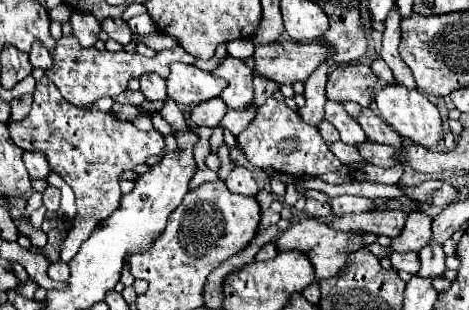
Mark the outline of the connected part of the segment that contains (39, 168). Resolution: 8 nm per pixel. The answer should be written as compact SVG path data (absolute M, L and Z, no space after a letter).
M24 152L22 160L24 160L24 166L26 166L26 170L28 170L28 174L30 174L32 180L46 178L50 174L48 160L40 152Z

